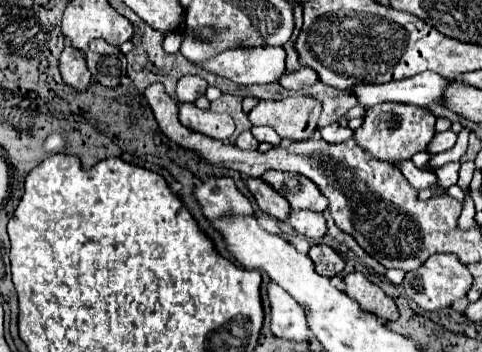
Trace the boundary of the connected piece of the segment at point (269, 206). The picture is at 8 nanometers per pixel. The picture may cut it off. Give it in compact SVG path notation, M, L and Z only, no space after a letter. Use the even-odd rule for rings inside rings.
M247 179L245 185L257 199L257 205L261 211L265 211L267 215L281 219L281 221L289 215L289 211L291 211L289 203L269 183L265 183L263 179Z

